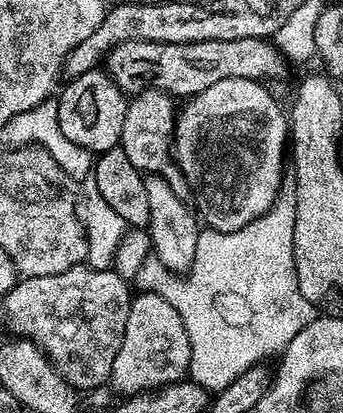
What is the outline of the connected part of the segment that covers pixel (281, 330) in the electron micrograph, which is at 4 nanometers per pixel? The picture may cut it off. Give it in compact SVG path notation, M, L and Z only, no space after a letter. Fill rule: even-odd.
M277 192L277 200L271 205L271 209L267 214L260 215L255 221L251 221L247 225L243 225L243 229L238 231L215 231L212 229L202 230L199 237L199 245L195 249L195 257L193 258L193 266L189 268L187 277L174 273L165 267L155 257L147 258L142 263L142 267L138 269L135 283L141 291L153 291L157 295L162 295L170 305L172 305L179 317L183 317L183 325L189 334L189 344L191 345L191 361L189 362L188 378L194 383L205 387L210 393L216 393L226 387L231 381L235 381L235 377L239 377L243 373L247 373L247 369L264 364L265 359L280 356L284 352L286 345L293 340L295 333L299 333L307 324L315 317L315 308L307 301L307 297L303 297L299 291L299 282L296 280L295 257L292 256L292 233L295 229L295 211L293 208L293 195L283 195Z

